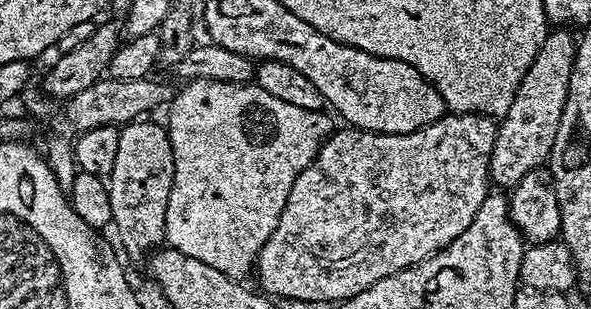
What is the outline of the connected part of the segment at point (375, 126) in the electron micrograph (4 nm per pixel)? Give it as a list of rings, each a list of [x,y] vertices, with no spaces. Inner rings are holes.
[[[350,46],[350,56],[348,60],[348,72],[354,76],[348,78],[350,84],[356,86],[322,86],[322,80],[310,79],[317,86],[318,92],[322,92],[325,103],[329,107],[333,106],[342,117],[345,118],[349,127],[358,130],[369,130],[375,134],[409,134],[415,130],[426,128],[434,124],[438,119],[443,118],[446,113],[444,98],[440,94],[440,88],[435,81],[425,78],[424,73],[417,66],[406,64],[397,58],[379,58],[370,52],[362,52],[362,48]]]

